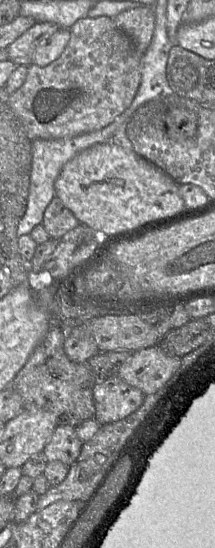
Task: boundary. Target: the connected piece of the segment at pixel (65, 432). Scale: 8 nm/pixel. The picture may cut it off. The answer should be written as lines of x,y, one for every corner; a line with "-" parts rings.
58,425
42,453
49,461
60,461
71,465
77,459
82,442
75,432
76,427

